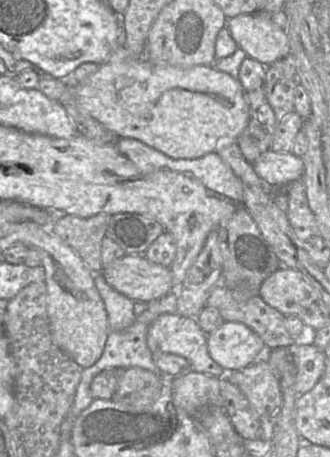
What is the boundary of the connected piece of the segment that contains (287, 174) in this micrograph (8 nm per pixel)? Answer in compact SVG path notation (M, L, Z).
M271 149L258 158L253 168L268 185L285 187L303 177L305 165L303 158L292 152L278 153Z

